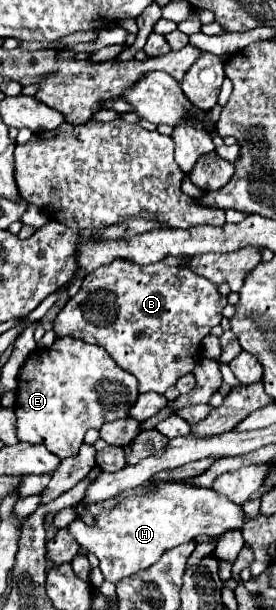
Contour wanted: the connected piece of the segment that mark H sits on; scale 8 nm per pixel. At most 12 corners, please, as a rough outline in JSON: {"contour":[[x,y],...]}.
{"contour":[[159,483],[67,529],[115,583],[201,533],[241,531],[213,489]]}

